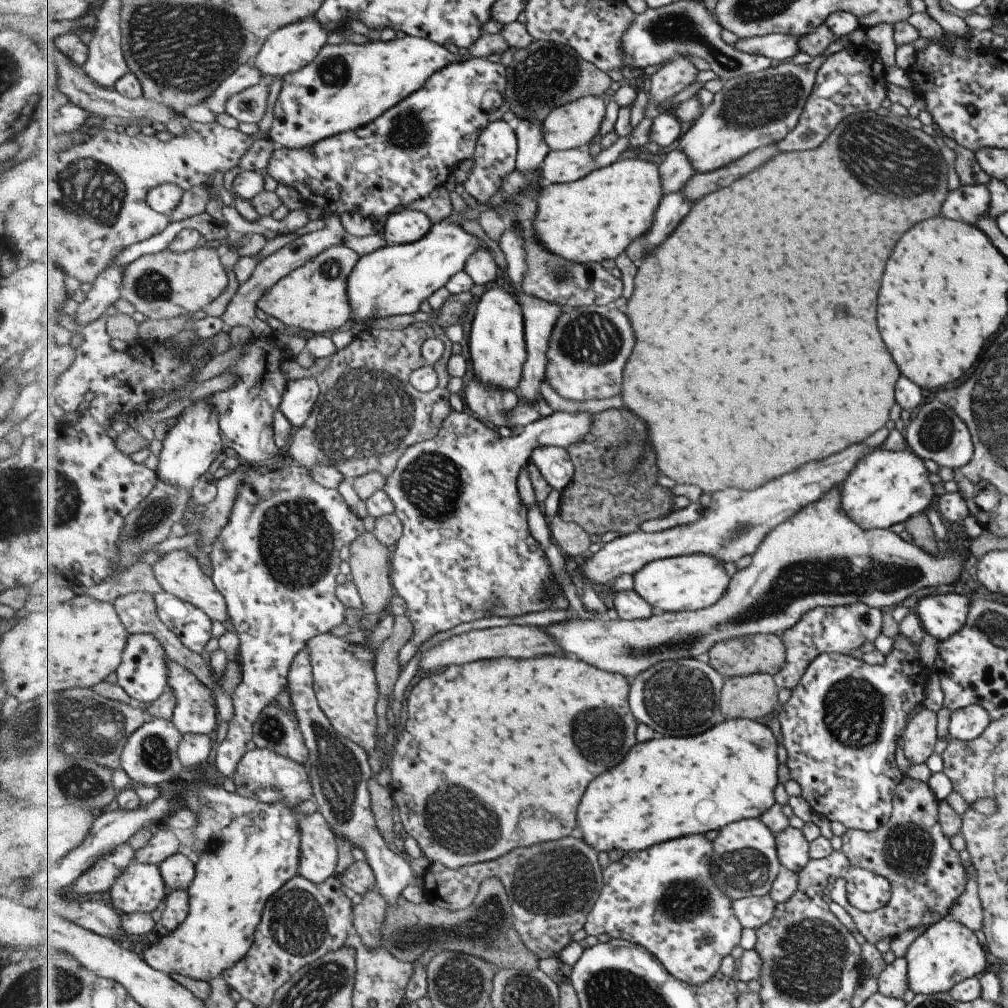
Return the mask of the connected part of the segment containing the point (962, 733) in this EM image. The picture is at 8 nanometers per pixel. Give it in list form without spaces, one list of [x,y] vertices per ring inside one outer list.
[[[967,705],[950,714],[947,736],[960,741],[970,741],[978,737],[990,722],[985,709],[979,705]]]

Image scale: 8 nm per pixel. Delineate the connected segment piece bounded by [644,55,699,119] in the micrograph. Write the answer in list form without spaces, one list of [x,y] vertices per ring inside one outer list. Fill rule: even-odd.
[[[679,55],[663,65],[650,77],[652,98],[648,99],[648,104],[645,106],[644,117],[651,119],[658,117],[661,113],[658,104],[683,92],[689,84],[697,82],[697,78],[699,78],[697,66],[685,55]]]

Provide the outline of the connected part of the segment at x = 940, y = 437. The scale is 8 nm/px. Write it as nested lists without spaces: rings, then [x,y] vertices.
[[[937,399],[919,406],[915,418],[907,423],[904,439],[907,449],[920,460],[933,460],[938,467],[959,468],[969,462],[973,452],[972,440],[965,424],[948,406]]]

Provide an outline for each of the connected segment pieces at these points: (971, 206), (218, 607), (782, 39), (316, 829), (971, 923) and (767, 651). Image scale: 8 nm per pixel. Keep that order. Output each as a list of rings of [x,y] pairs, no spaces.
[[[983,185],[963,186],[948,191],[941,203],[941,214],[946,219],[961,221],[975,226],[976,222],[987,213],[989,192]]]
[[[189,549],[169,551],[163,556],[156,558],[152,567],[157,580],[159,580],[165,591],[202,608],[211,617],[211,620],[225,622],[229,618],[228,604],[224,594],[217,588],[212,577],[207,576],[201,570],[199,562],[190,553]]]
[[[777,33],[764,37],[741,39],[735,47],[752,55],[763,55],[775,63],[785,63],[793,56],[797,56],[800,50],[800,37]]]
[[[319,811],[299,814],[301,835],[300,872],[312,883],[324,883],[336,875],[339,864],[337,837],[328,820]]]
[[[971,863],[966,870],[964,891],[954,901],[947,917],[972,931],[982,928],[982,908],[978,899],[976,870]]]
[[[773,633],[754,635],[721,641],[708,652],[710,665],[717,669],[725,679],[729,677],[746,677],[757,673],[776,675],[788,663],[788,649],[784,640]]]

